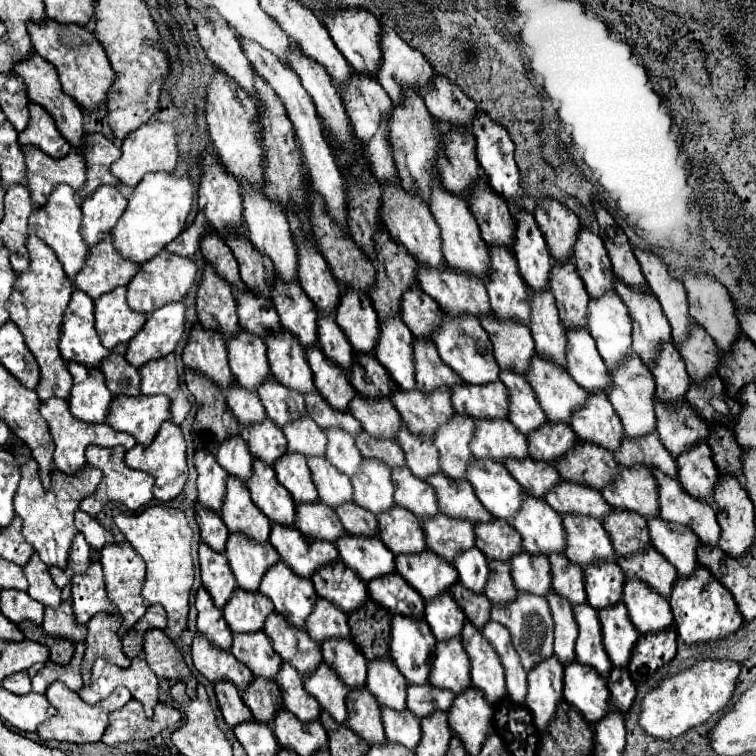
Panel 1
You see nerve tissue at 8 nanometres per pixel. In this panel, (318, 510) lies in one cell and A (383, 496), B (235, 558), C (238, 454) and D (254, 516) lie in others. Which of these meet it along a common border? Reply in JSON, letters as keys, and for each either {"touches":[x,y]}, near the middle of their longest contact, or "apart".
{"A":"apart","B":"apart","C":"apart","D":"apart"}

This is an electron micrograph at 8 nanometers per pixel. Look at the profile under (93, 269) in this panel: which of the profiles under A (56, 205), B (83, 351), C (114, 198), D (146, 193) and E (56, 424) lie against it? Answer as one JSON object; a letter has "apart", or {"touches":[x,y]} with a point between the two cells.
{"A":{"touches":[83,264]},"B":{"touches":[84,292]},"C":{"touches":[99,239]},"D":{"touches":[120,253]},"E":"apart"}

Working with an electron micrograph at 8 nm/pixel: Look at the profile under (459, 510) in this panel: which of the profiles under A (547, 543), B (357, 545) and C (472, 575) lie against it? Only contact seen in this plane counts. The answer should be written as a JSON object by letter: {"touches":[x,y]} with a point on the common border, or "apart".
{"A":"apart","B":"apart","C":"apart"}

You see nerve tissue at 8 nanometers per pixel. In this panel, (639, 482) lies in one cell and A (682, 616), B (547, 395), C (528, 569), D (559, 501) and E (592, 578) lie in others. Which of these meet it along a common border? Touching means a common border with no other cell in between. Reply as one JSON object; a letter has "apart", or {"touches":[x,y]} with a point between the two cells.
{"A":"apart","B":"apart","C":"apart","D":{"touches":[605,500]},"E":"apart"}

